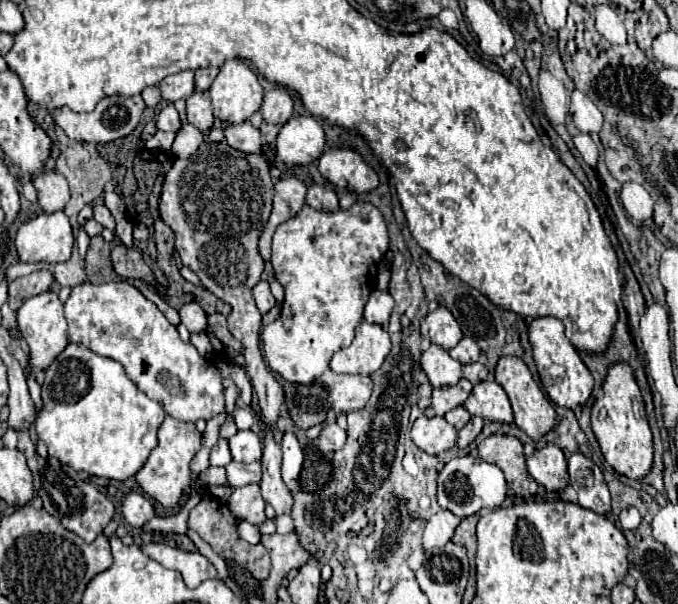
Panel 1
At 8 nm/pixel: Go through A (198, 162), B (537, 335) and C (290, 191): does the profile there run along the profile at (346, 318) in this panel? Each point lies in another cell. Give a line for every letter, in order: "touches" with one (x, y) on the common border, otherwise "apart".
A: touches (263, 352)
B: apart
C: touches (278, 227)

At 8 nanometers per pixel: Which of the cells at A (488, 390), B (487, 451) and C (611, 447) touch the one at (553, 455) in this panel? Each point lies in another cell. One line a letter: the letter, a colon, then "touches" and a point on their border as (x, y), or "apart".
A: apart
B: touches (529, 472)
C: apart

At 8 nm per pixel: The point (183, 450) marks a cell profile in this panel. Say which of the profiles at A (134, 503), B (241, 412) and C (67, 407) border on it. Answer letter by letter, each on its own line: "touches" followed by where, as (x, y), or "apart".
A: touches (149, 497)
B: apart
C: touches (154, 447)

